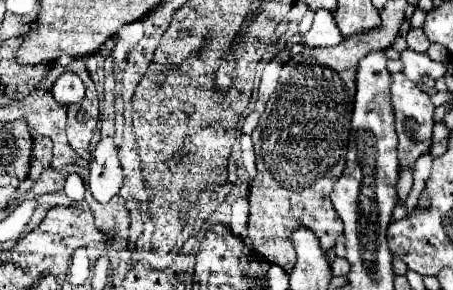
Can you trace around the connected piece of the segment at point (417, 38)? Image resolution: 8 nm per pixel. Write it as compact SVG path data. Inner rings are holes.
M410 28L410 32L406 34L406 40L408 40L408 48L414 52L426 52L430 46L422 28Z

